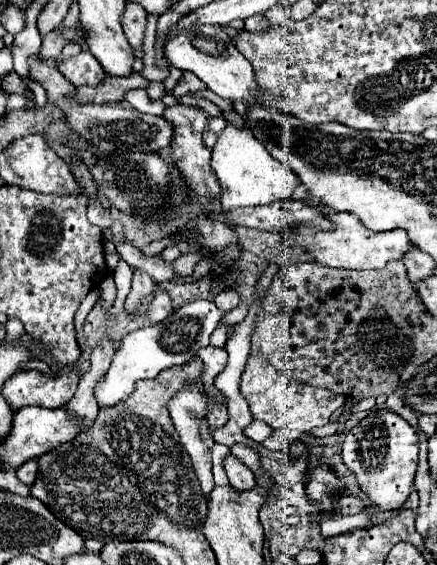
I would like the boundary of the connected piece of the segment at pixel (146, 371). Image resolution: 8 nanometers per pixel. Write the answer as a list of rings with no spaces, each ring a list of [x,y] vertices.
[[[195,300],[181,308],[177,308],[169,318],[157,326],[145,326],[133,330],[121,338],[121,344],[113,356],[111,368],[105,378],[95,388],[95,398],[99,406],[115,406],[117,402],[125,400],[137,380],[153,378],[161,370],[189,362],[199,348],[209,346],[209,338],[217,328],[223,312],[209,300]]]

